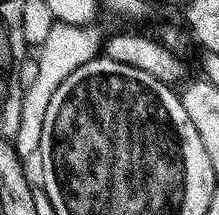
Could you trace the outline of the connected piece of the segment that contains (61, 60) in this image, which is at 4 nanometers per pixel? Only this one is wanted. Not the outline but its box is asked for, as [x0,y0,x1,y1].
[16,24,104,167]

